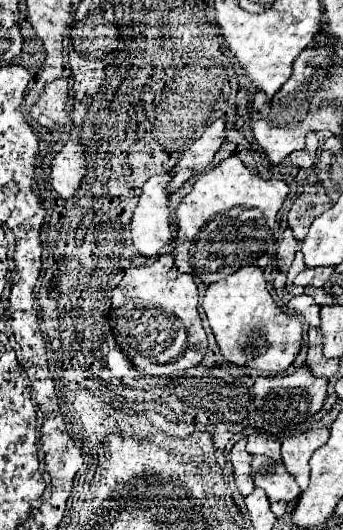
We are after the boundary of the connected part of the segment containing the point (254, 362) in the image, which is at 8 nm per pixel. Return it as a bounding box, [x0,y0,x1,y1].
[203,266,301,374]

